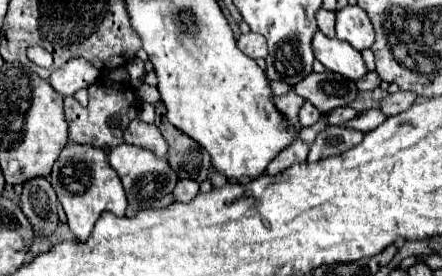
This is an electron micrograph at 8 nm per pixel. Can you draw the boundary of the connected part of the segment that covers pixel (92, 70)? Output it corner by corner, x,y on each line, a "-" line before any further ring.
72,59
66,67
60,67
50,77
50,85
60,95
74,95
78,89
86,89
100,77
100,71
86,59

